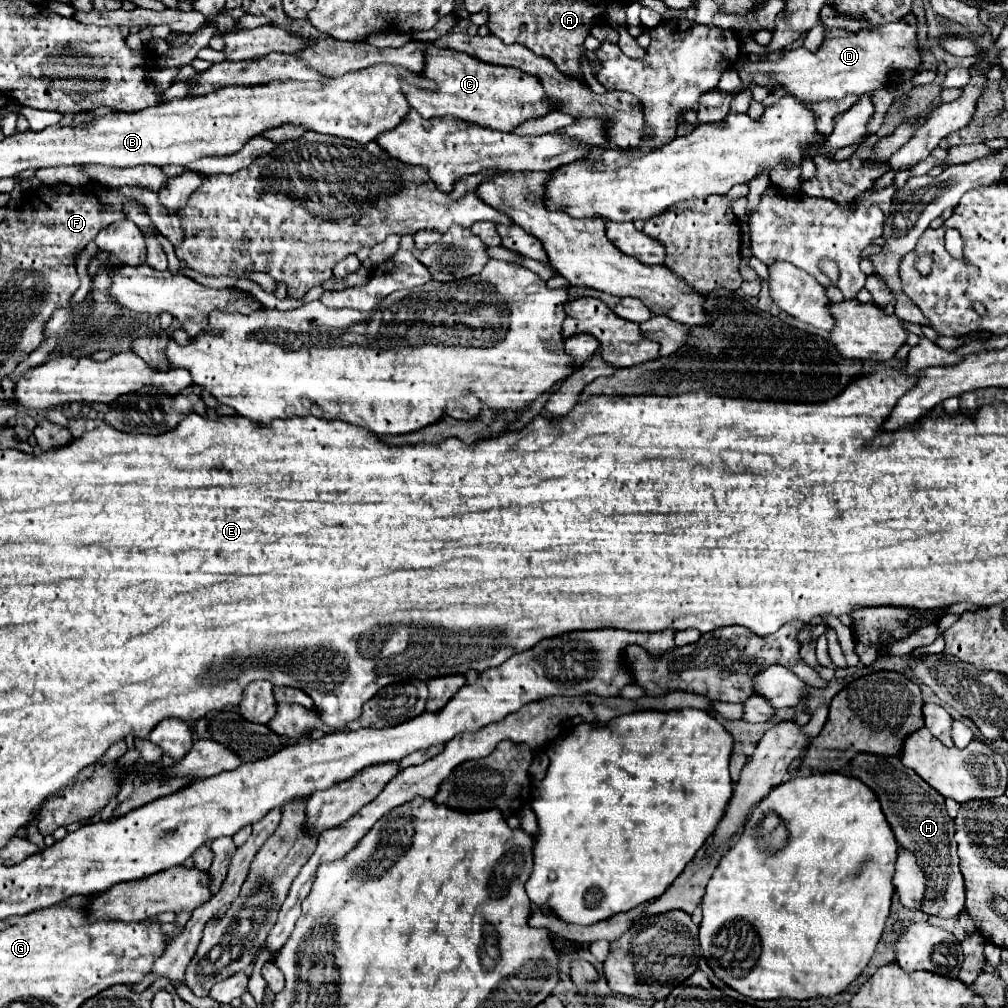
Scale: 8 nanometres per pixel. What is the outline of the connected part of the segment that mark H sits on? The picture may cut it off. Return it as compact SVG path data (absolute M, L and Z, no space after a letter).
M861 753L857 755L847 771L853 777L859 777L867 787L877 795L881 809L895 833L895 839L901 847L907 847L907 839L911 841L911 849L917 857L917 863L925 875L925 901L919 911L929 917L951 919L963 911L965 891L963 891L963 875L959 871L959 857L953 839L953 819L945 811L945 799L933 787L927 787L915 771L905 767L899 757L879 757Z

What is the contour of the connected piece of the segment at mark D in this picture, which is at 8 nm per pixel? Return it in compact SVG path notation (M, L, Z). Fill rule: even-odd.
M909 13L901 21L877 27L875 31L845 33L841 29L831 29L831 31L827 31L827 39L825 39L823 47L815 53L811 53L807 49L791 49L791 51L783 51L783 57L777 61L763 59L763 61L753 63L749 59L739 59L735 63L735 69L739 71L739 77L741 77L741 89L737 89L735 93L745 91L751 85L759 85L759 87L765 87L769 93L783 89L785 93L793 95L795 99L811 103L811 101L825 101L825 99L843 99L849 93L863 95L863 93L881 89L881 87L885 87L885 81L887 81L885 77L889 75L891 69L895 69L895 71L915 70L921 63L921 60L917 60L917 49L915 49L917 35L915 35L915 31L917 31L917 21L915 21L913 13Z

